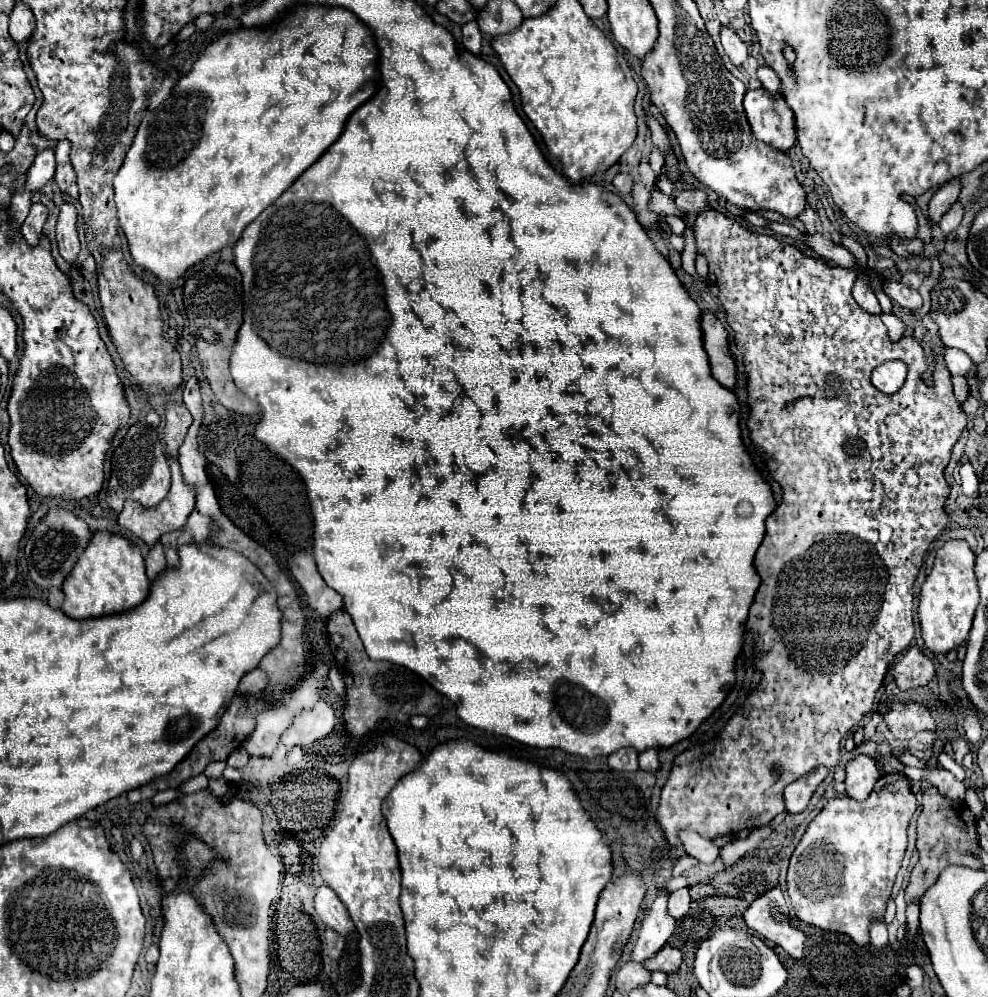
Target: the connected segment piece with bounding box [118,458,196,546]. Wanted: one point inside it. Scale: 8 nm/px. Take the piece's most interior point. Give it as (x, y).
(149, 524)

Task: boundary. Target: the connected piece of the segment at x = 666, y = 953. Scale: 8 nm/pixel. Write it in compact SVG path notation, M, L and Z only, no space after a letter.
M664 946L656 956L648 958L648 960L644 962L644 968L650 970L650 972L660 970L660 972L670 974L670 972L676 972L676 970L680 968L680 964L682 964L682 954L680 954L680 950L676 950L676 948L672 948L672 946Z

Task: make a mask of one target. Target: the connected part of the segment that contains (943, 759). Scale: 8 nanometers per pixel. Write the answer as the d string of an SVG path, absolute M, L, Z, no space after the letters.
M944 752L940 754L940 766L946 768L946 770L950 770L960 782L964 782L964 778L966 778L966 770L962 770L962 768L960 768L948 754L944 754Z

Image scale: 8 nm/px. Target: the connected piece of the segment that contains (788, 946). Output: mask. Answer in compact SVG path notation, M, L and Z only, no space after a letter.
M780 888L768 890L760 898L756 898L744 912L744 922L760 938L774 942L792 958L802 958L806 936L790 926L786 900Z

